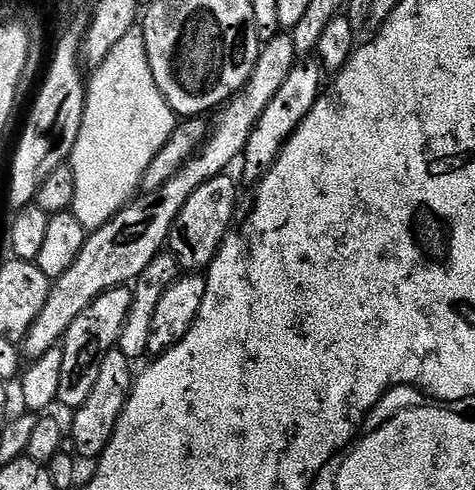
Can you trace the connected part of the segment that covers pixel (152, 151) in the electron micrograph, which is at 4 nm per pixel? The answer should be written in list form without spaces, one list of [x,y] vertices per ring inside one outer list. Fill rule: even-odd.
[[[133,29],[121,36],[121,40],[117,40],[109,56],[105,56],[103,63],[90,75],[85,116],[81,132],[77,136],[77,144],[69,159],[73,176],[77,180],[77,196],[73,200],[71,210],[87,231],[101,229],[114,214],[119,213],[140,193],[146,169],[161,152],[163,145],[170,140],[176,125],[177,115],[171,111],[165,96],[161,96],[153,80],[143,35],[138,29]]]

